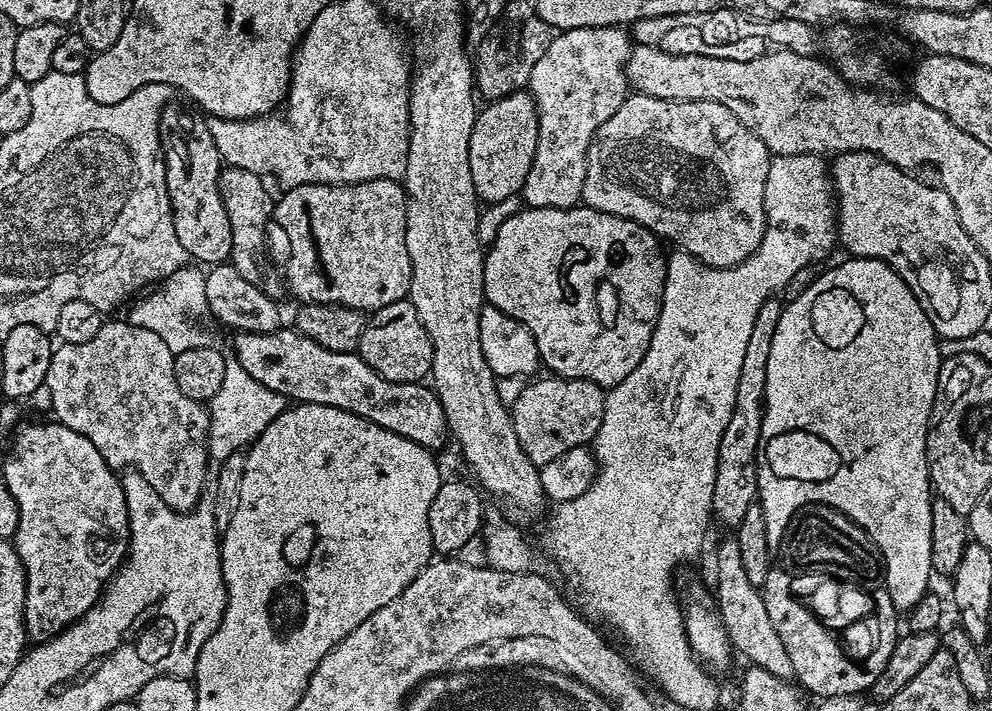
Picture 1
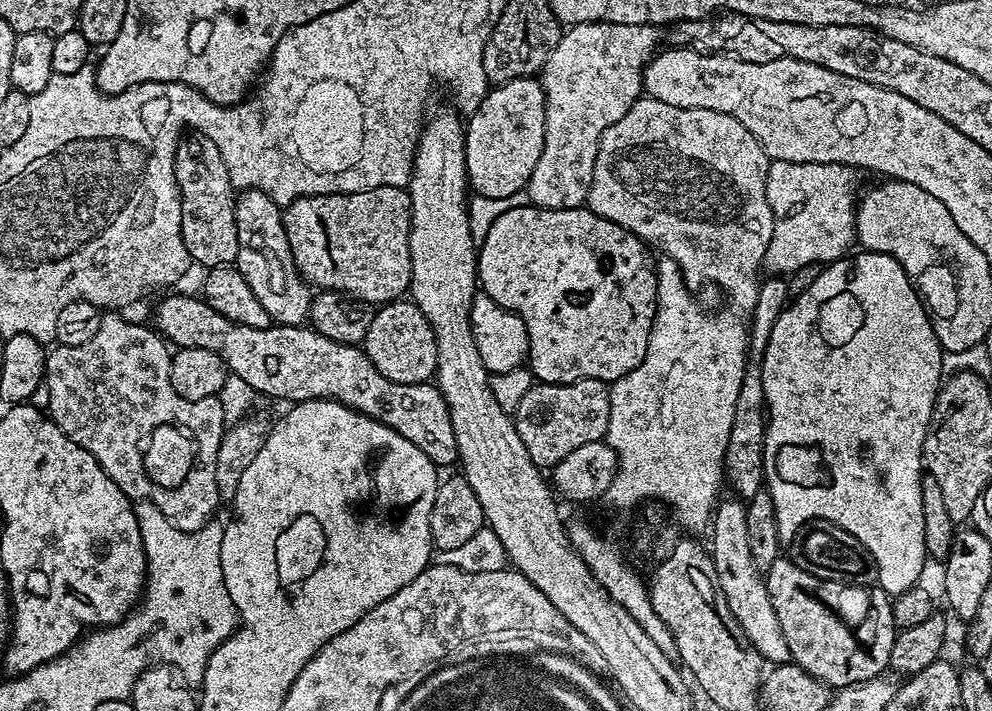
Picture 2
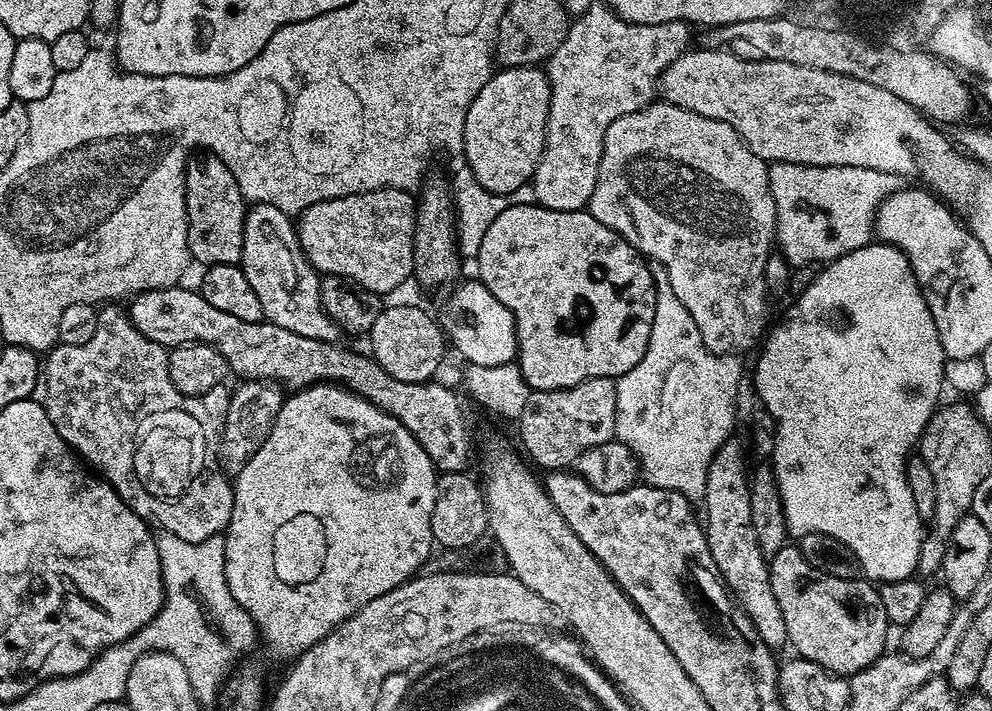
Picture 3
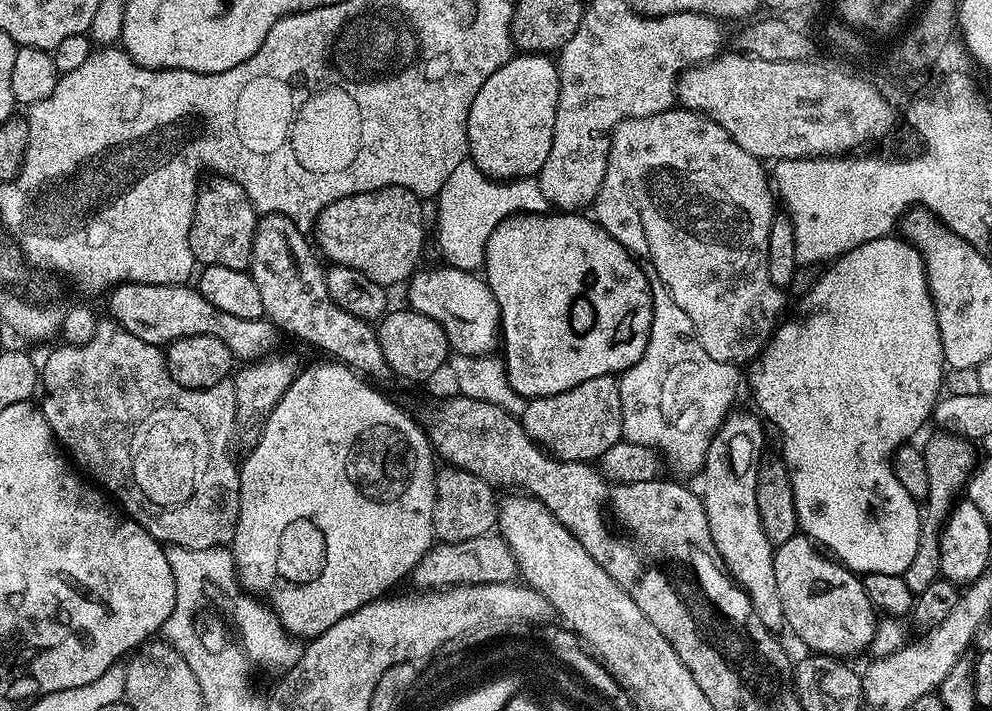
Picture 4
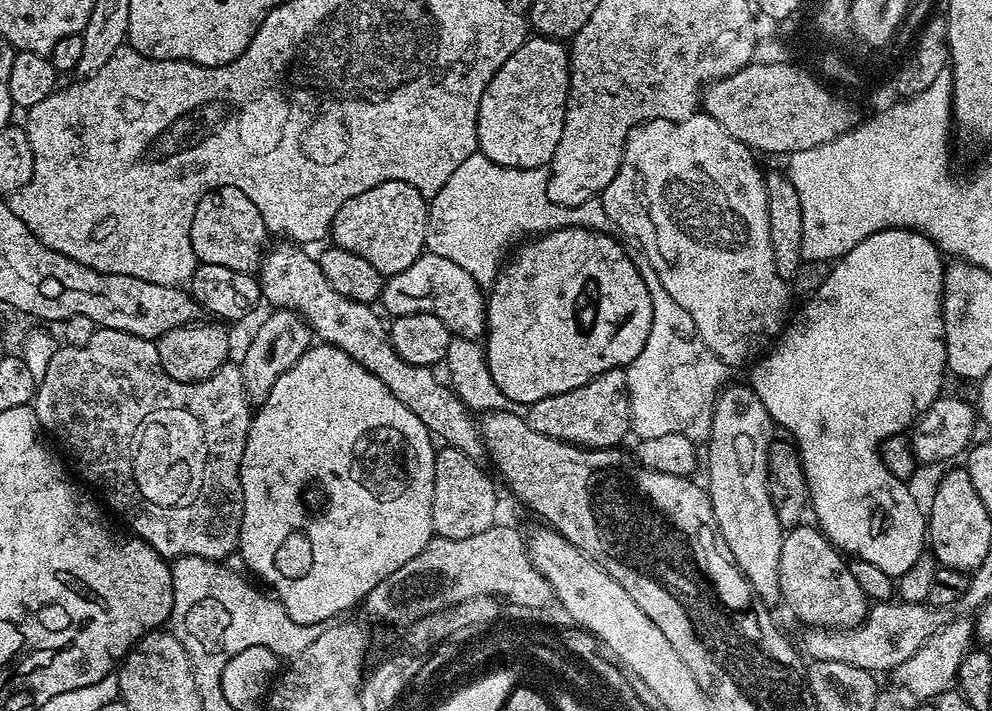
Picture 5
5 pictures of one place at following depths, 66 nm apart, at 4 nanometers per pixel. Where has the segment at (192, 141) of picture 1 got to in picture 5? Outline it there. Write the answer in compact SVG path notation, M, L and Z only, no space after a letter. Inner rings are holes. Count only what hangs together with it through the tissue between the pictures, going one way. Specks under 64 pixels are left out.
M214 188L201 198L194 210L194 222L190 224L190 242L194 246L196 259L201 264L227 266L229 270L255 273L264 258L268 239L270 240L270 233L262 214L258 214L258 206L254 206L245 189Z

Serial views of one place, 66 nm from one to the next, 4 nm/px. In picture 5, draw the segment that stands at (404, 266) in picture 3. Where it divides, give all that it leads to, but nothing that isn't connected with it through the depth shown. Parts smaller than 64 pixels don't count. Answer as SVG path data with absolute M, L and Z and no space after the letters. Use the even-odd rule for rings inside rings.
M382 182L366 194L358 194L358 198L350 198L338 210L338 214L332 223L330 240L335 247L342 250L350 250L354 254L362 254L374 270L378 270L385 278L398 274L406 270L406 266L414 266L414 262L419 256L426 252L426 226L428 225L428 206L429 201L414 186L406 182Z

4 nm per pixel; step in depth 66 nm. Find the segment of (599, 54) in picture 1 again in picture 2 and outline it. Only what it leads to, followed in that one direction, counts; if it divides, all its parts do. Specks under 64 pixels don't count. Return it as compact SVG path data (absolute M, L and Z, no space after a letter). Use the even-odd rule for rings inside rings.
M573 24L561 35L558 46L546 58L538 79L544 88L546 102L546 138L542 142L542 158L530 174L526 196L535 207L550 210L579 208L587 201L590 182L594 174L594 158L598 154L598 142L602 134L644 92L644 68L657 51L657 29L650 24Z

